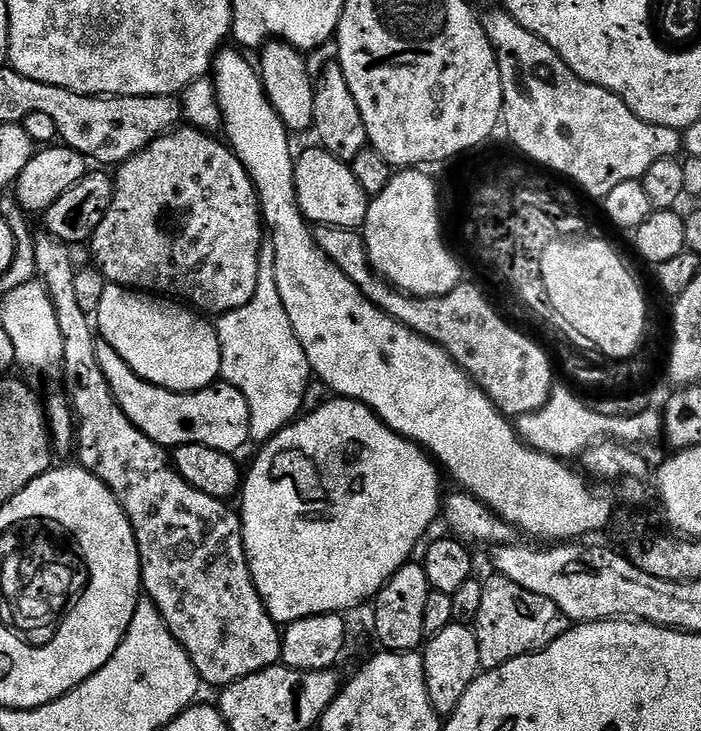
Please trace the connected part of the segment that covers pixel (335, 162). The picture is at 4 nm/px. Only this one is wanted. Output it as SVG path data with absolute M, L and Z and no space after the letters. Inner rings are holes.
M313 147L295 157L296 204L300 212L313 225L359 229L368 213L370 197L364 193L362 186L358 186L358 178L354 178L347 163L332 156L324 147Z

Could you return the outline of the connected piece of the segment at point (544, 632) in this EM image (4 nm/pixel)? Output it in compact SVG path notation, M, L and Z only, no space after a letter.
M492 574L489 580L483 581L483 585L482 606L478 609L474 625L481 669L497 668L519 656L540 652L568 631L568 616L562 614L562 610L558 610L550 598L522 590L518 582L510 582L499 574Z

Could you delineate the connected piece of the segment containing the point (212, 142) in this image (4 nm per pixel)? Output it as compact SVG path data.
M177 126L164 136L159 136L154 142L134 154L129 160L119 165L114 172L112 186L112 201L102 218L98 222L98 230L94 230L90 241L95 267L108 279L110 284L120 284L123 288L139 290L149 294L163 294L168 298L175 298L180 302L187 302L193 309L204 314L216 312L223 314L230 310L238 310L250 302L254 296L254 286L258 282L258 262L260 261L260 228L262 232L262 217L260 214L260 201L256 199L256 187L248 177L248 172L242 166L242 162L236 157L236 153L228 147L223 139L215 140L215 135L201 132L199 128L191 126Z

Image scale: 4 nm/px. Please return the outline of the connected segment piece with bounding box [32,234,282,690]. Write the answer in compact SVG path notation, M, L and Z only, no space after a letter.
M40 234L32 248L32 260L36 263L35 275L48 291L54 314L58 314L58 330L62 330L63 391L72 406L76 426L74 456L80 459L77 460L79 467L97 476L114 494L114 498L118 498L122 510L126 510L126 518L130 518L130 526L138 542L138 571L144 583L143 595L154 602L170 634L178 638L190 662L194 662L194 670L201 681L205 685L217 684L220 690L227 689L234 682L250 674L260 674L280 660L282 632L266 610L252 581L248 555L244 549L242 517L235 507L228 508L232 506L225 501L210 498L210 494L202 494L202 490L194 490L194 486L190 486L190 482L186 482L172 467L165 448L142 434L142 430L138 430L138 426L126 418L122 406L118 406L110 390L110 382L106 382L106 374L102 374L102 366L98 366L97 329L89 313L83 312L74 299L77 265L72 264L72 256L68 252L71 252L69 245L47 234Z

